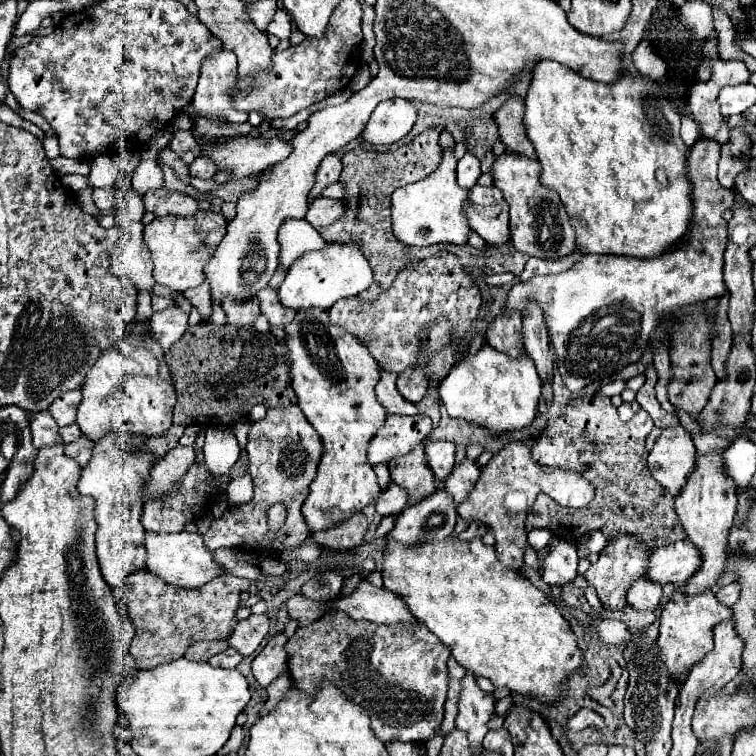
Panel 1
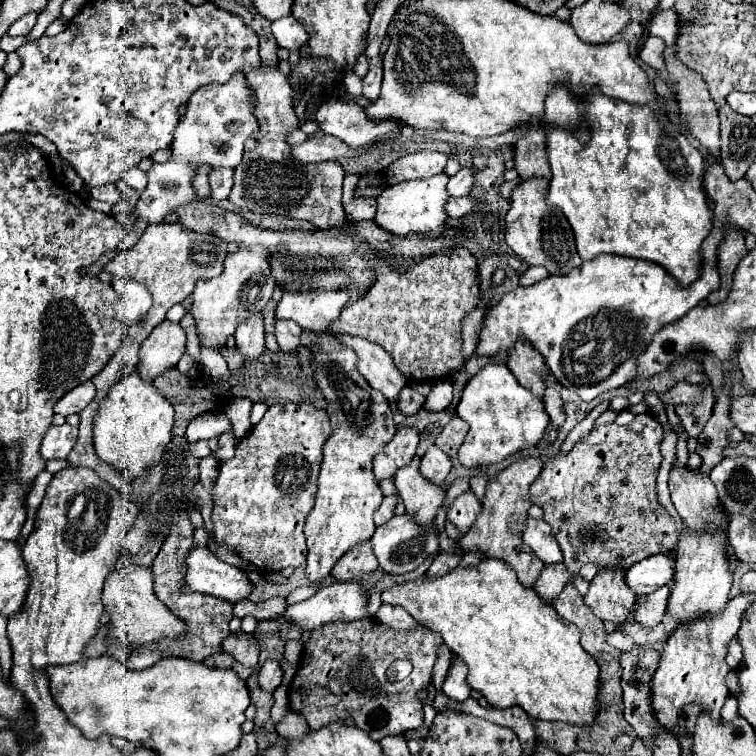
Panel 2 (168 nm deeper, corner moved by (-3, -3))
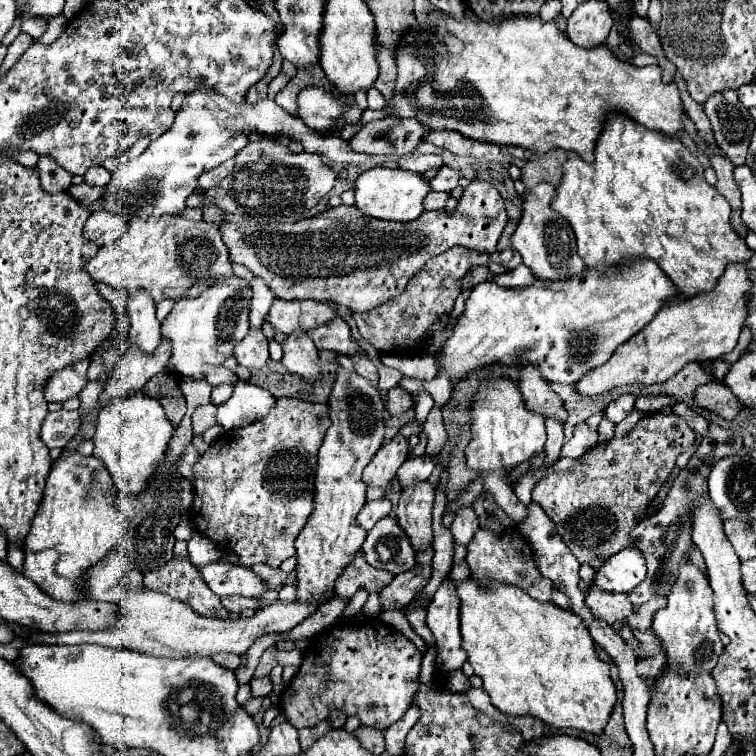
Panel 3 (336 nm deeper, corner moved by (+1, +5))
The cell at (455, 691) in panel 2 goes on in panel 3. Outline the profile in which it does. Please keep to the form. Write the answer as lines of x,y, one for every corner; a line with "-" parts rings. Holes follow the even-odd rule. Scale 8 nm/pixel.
443,580
427,608
427,626
437,640
437,664
441,670
459,670
467,662
459,634
459,598
451,580

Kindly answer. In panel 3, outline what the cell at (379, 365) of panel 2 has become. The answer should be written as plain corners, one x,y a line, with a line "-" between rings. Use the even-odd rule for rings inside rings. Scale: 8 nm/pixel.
333,318
327,324
321,324
307,334
313,338
317,350
333,350
345,356
359,356
359,344
349,334
349,326
343,318

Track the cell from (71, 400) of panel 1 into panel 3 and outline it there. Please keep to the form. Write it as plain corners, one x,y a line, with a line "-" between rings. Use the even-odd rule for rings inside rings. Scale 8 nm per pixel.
83,360
73,366
69,364
63,370
57,370
57,374
53,374
47,382
45,400
47,402
65,402
69,398
75,398
89,382
87,368
89,368
89,360

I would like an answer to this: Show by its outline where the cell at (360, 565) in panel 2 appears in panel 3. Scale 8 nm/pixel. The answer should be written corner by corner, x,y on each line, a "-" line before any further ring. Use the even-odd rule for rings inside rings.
357,552
357,556
353,556
353,562
349,562
349,566
345,566
345,570
341,572
341,578
337,578
335,594
343,598
353,598
357,590
381,592
391,580
393,574
369,566
363,552

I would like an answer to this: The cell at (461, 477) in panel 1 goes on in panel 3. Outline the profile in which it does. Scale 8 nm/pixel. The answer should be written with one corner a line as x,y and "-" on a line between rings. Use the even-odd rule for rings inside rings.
459,506
455,512
455,520
451,524
451,532
457,544
467,544
473,534
479,530
479,520
473,506

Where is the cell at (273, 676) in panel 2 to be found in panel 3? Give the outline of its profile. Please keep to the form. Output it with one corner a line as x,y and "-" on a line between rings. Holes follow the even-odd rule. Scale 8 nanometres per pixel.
261,676
261,678
251,680
253,696
267,696
271,690
273,690
273,682
271,682
269,676

